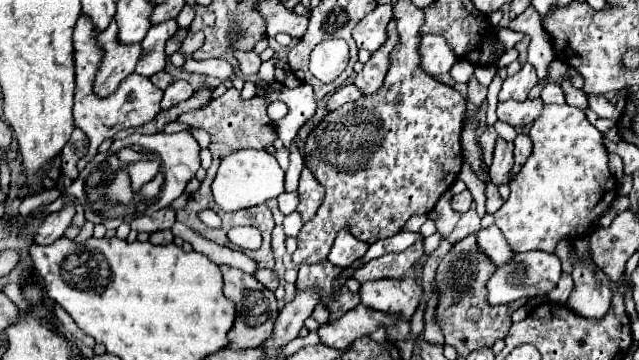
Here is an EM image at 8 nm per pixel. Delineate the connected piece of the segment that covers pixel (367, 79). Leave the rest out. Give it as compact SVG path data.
M391 19L389 21L389 27L387 27L387 41L385 45L381 45L373 55L371 59L365 63L363 71L355 77L355 85L365 93L375 93L381 85L383 85L383 77L389 69L389 63L391 63L391 51L397 47L399 43L399 35L397 35L397 21Z

